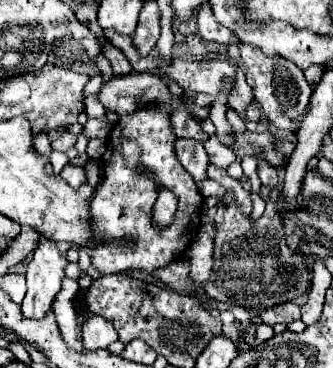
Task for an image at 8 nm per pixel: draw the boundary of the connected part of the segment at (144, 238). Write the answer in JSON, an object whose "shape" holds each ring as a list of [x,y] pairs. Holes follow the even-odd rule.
{"shape":[[[143,106],[133,114],[119,116],[117,124],[111,128],[107,138],[107,150],[103,154],[103,180],[89,204],[89,212],[91,212],[89,228],[93,232],[93,240],[89,242],[91,266],[97,268],[101,276],[105,274],[131,274],[137,278],[153,276],[157,270],[169,266],[175,258],[181,258],[187,246],[197,238],[197,232],[201,226],[203,196],[199,194],[191,174],[179,164],[175,154],[175,140],[177,136],[171,126],[171,114],[163,112],[159,106]],[[159,186],[175,192],[179,200],[175,222],[165,230],[155,230],[151,226],[151,208],[159,196]]]}

